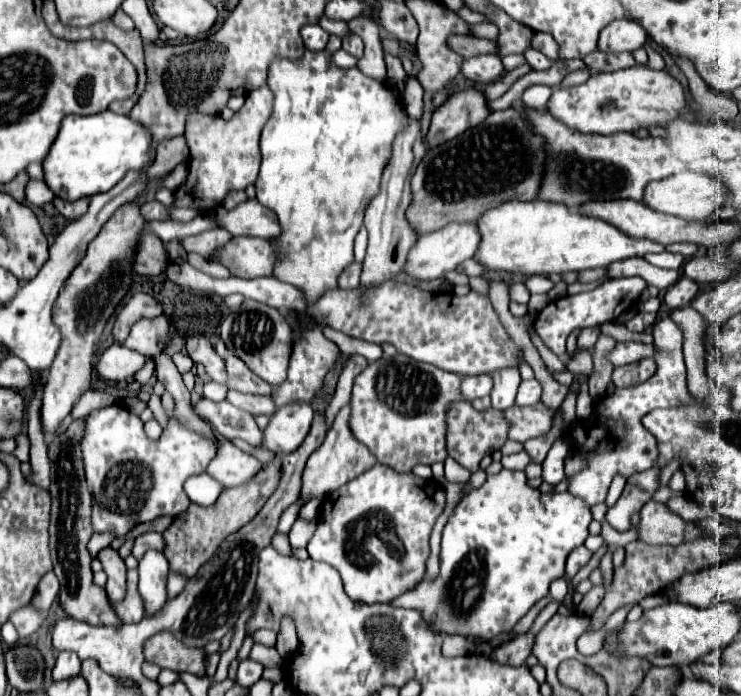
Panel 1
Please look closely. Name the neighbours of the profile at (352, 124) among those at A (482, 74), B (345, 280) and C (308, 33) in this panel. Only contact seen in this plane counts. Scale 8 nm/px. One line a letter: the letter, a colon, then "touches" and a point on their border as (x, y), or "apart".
A: apart
B: touches (341, 272)
C: touches (315, 51)

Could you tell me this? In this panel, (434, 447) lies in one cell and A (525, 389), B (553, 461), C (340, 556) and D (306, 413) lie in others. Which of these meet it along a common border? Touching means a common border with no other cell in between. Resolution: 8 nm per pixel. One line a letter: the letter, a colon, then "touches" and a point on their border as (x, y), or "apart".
A: apart
B: apart
C: touches (393, 468)
D: apart

